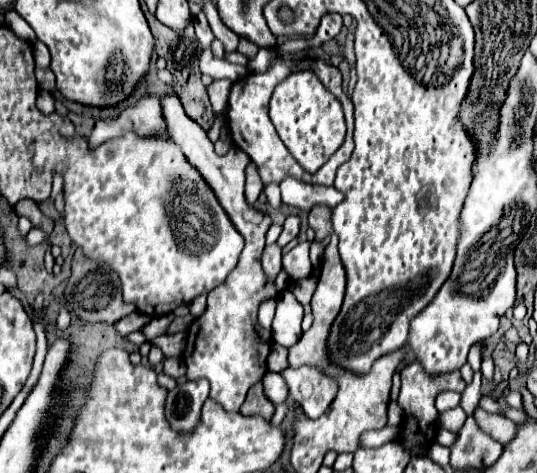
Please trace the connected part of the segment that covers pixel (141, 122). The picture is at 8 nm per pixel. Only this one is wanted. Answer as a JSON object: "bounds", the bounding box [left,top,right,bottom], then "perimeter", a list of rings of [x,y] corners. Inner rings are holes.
{"bounds":[90,96,170,148],"perimeter":[[[144,96],[138,100],[136,106],[128,108],[122,112],[116,120],[112,122],[96,122],[92,136],[90,136],[90,146],[98,148],[98,144],[104,144],[110,138],[124,136],[128,132],[134,132],[136,136],[162,136],[170,138],[166,122],[162,118],[162,106],[156,96]]]}

